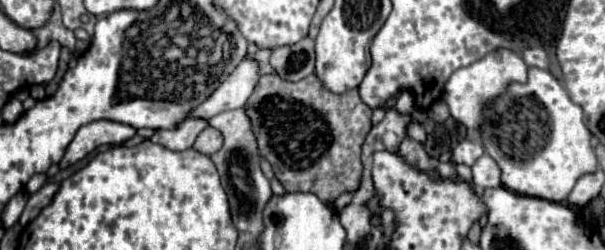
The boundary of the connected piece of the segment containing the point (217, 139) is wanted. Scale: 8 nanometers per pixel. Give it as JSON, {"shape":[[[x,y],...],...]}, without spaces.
{"shape":[[[206,127],[194,143],[194,149],[204,155],[212,155],[214,151],[218,151],[218,147],[222,147],[222,135],[212,127]]]}

